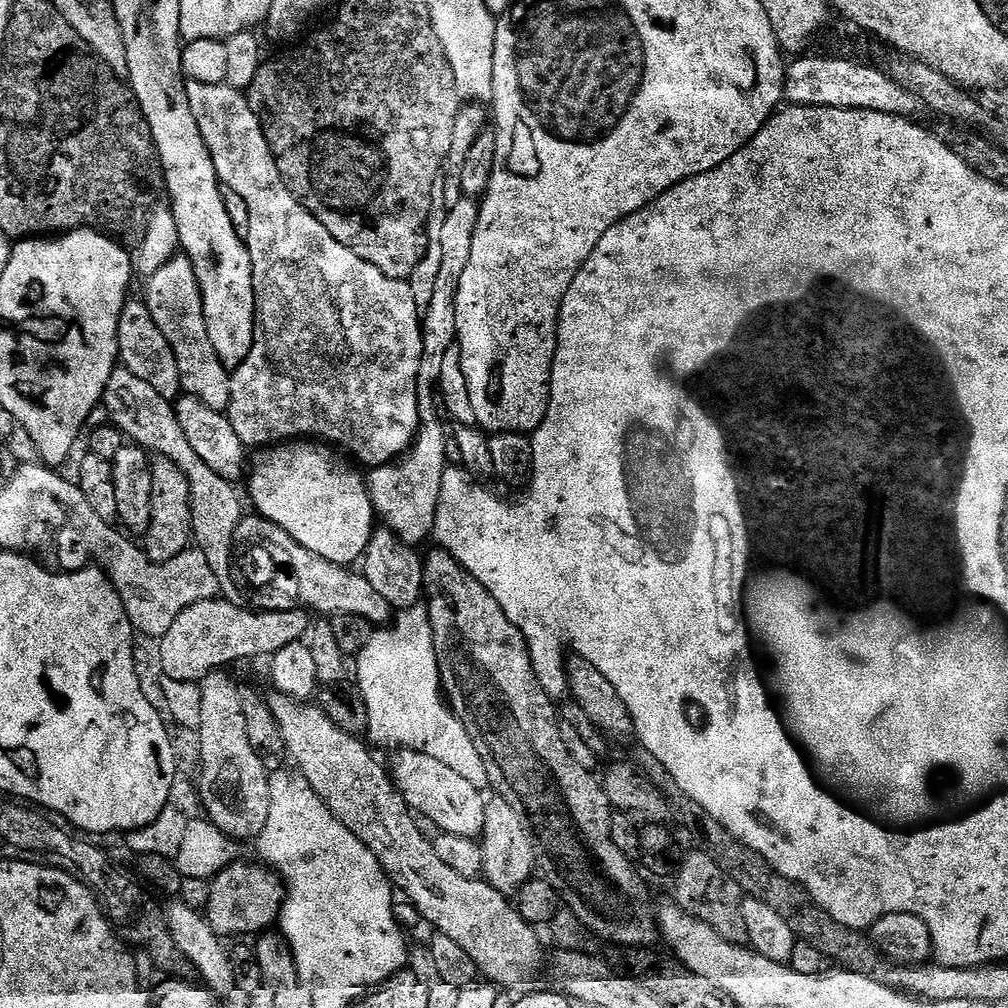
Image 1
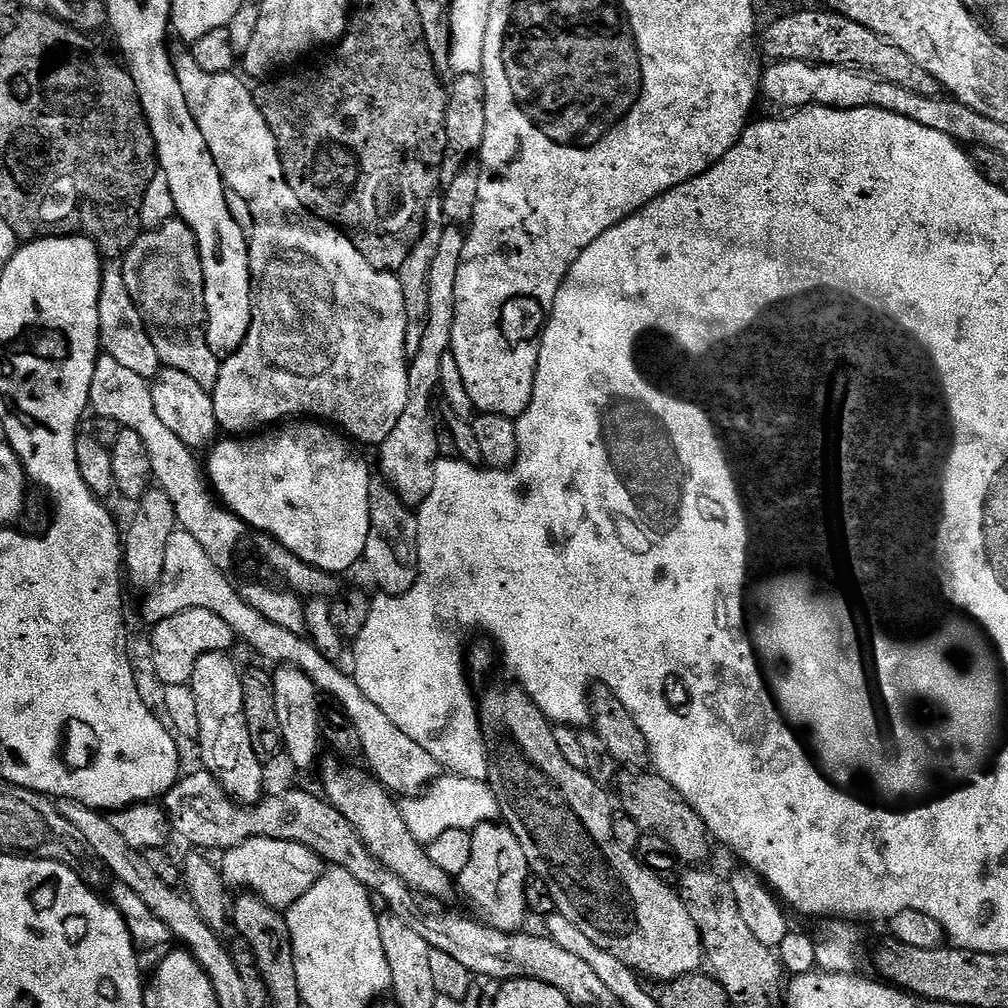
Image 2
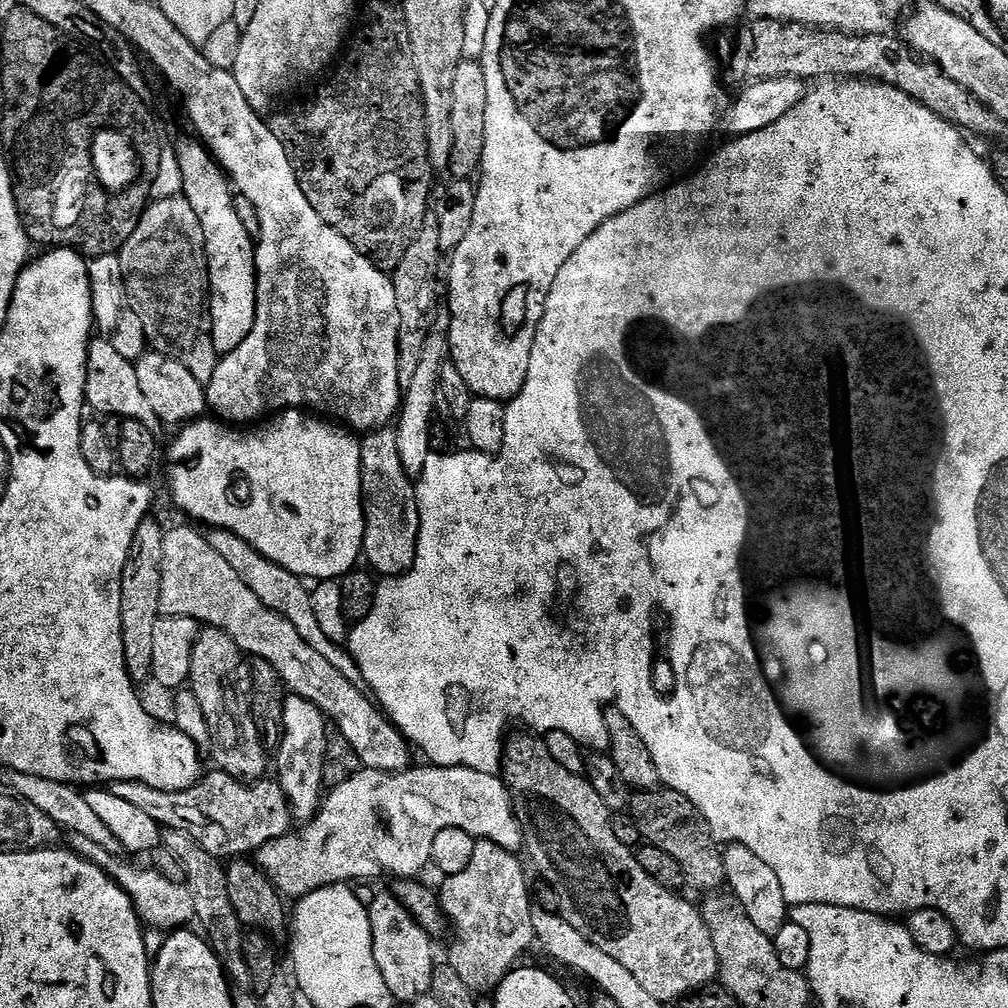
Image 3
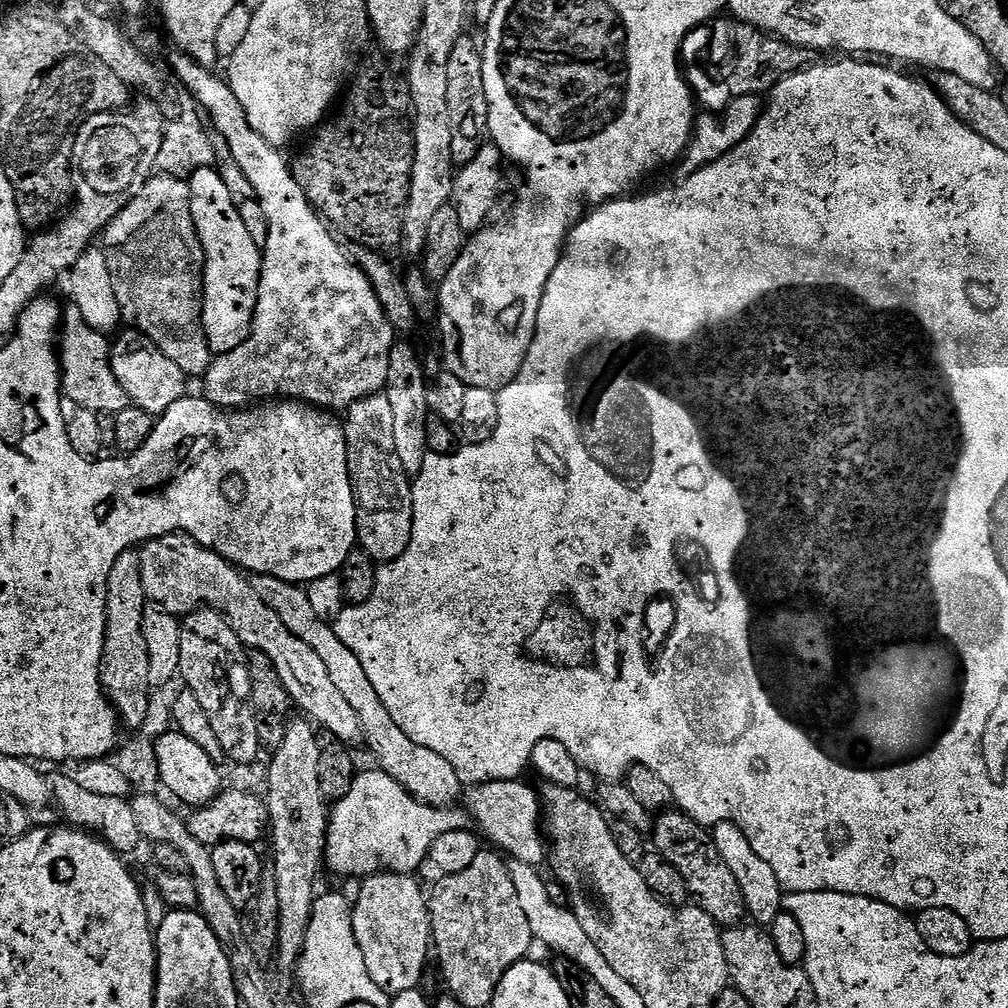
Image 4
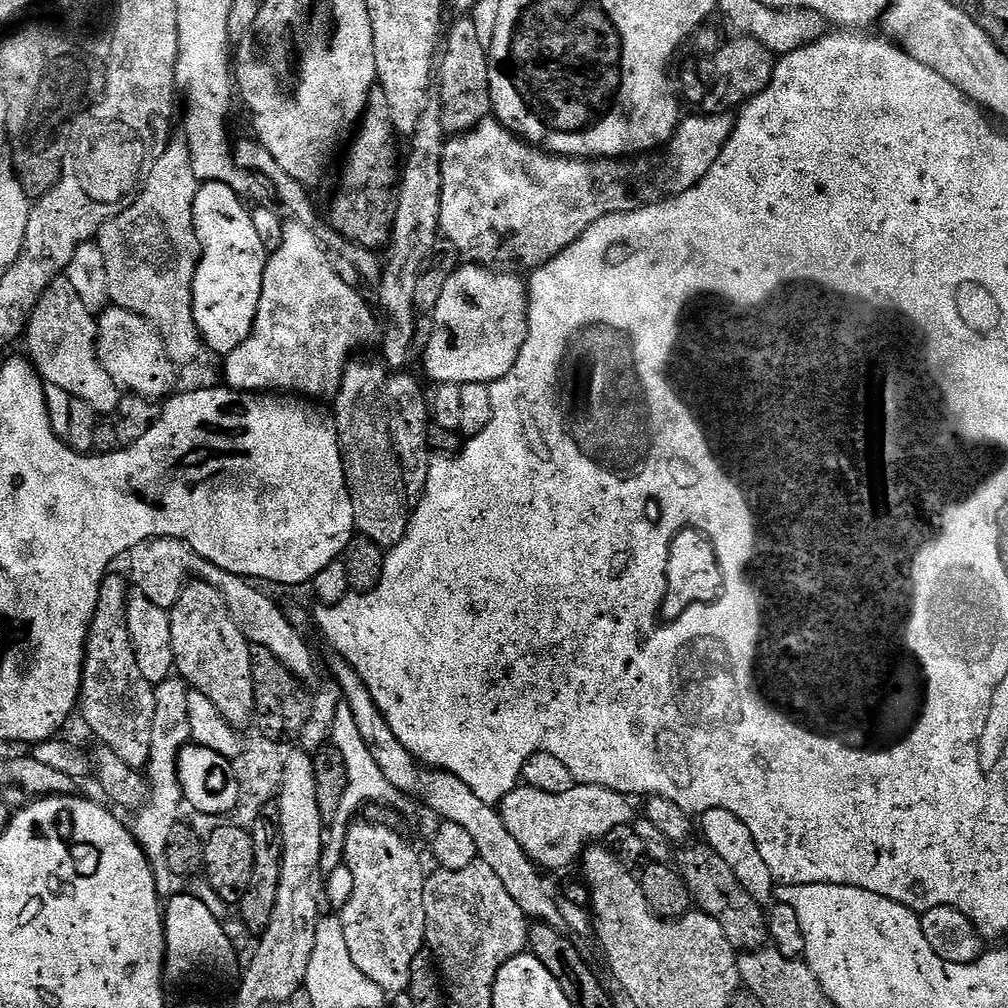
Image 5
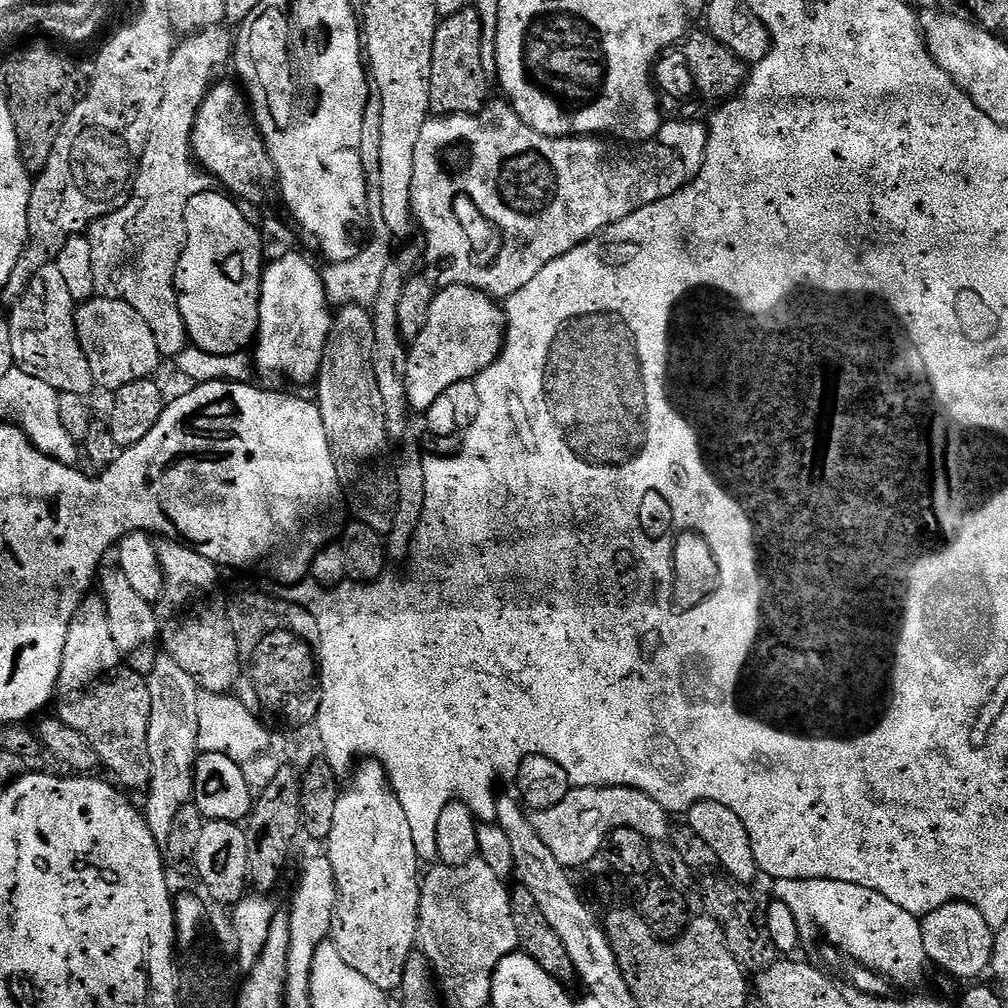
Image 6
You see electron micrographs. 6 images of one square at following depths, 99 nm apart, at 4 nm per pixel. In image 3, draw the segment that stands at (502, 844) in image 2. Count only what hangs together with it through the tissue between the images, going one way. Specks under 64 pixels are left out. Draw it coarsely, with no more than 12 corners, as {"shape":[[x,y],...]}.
{"shape":[[477,839],[443,877],[447,967],[492,994],[536,944],[521,857]]}

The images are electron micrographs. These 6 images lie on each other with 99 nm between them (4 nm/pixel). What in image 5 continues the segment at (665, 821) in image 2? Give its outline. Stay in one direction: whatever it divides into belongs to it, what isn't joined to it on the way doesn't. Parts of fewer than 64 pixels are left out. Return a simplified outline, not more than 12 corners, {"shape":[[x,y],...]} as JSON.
{"shape":[[703,842],[675,853],[693,905],[733,948],[769,943],[765,909]]}

